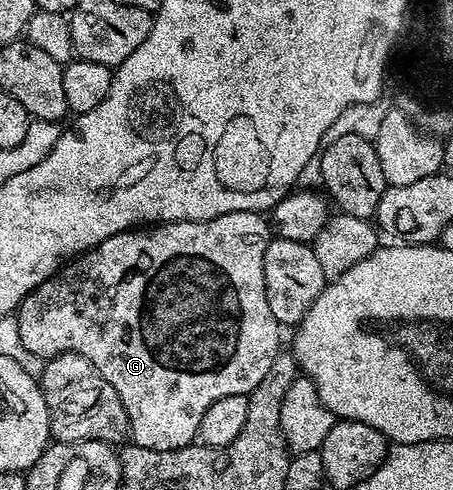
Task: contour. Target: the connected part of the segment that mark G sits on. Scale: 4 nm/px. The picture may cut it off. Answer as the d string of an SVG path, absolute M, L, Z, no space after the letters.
M237 211L236 213L224 213L220 217L205 219L199 223L160 223L147 226L145 229L122 231L119 235L108 237L103 243L97 243L94 247L90 248L90 250L83 251L81 255L59 267L57 273L54 274L52 278L45 279L45 281L20 304L16 312L16 318L18 320L18 328L20 329L20 341L24 345L24 349L30 350L31 353L41 355L43 360L52 359L55 355L62 355L65 351L83 355L85 359L98 370L100 377L104 377L104 381L108 381L108 385L112 385L112 389L116 389L116 393L128 413L128 421L130 422L129 438L132 440L133 446L143 447L144 449L160 449L161 451L175 451L181 447L191 446L191 444L198 439L198 426L200 425L200 420L204 418L204 413L208 413L208 405L212 405L212 401L220 401L220 397L232 397L233 395L249 396L250 392L256 389L256 385L260 385L260 380L264 378L264 373L268 373L268 369L272 369L272 361L280 354L280 347L278 347L280 324L276 321L276 317L272 317L272 309L268 309L268 297L266 296L266 286L264 285L264 249L269 245L272 238L272 227L267 220L265 223L262 219L265 218L257 211Z

